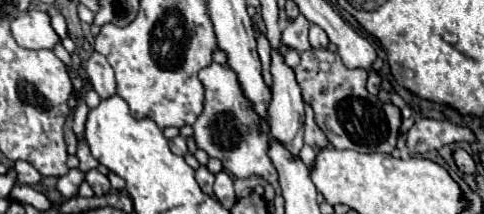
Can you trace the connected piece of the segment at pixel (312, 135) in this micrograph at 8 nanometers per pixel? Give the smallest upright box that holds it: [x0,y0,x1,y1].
[305,103,327,149]

